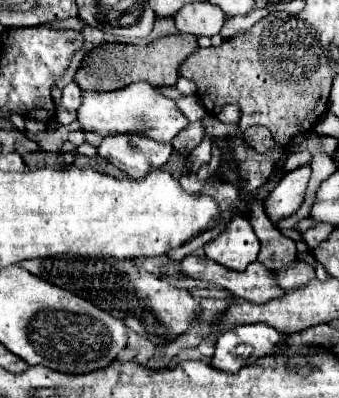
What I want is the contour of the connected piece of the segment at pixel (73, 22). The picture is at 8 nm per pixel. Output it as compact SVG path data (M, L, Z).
M69 17L69 19L61 19L61 21L53 21L53 23L45 23L51 29L75 29L79 31L85 23L79 17Z

